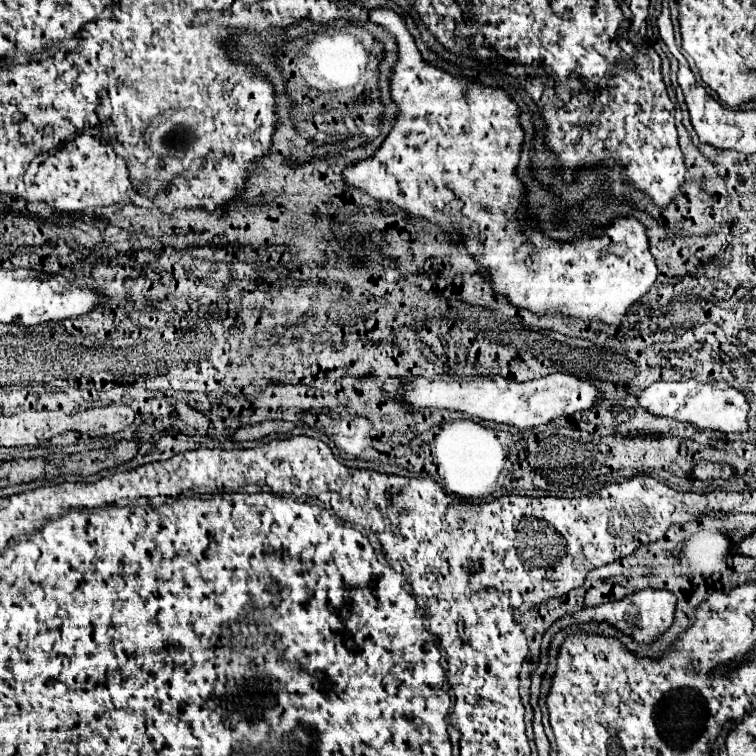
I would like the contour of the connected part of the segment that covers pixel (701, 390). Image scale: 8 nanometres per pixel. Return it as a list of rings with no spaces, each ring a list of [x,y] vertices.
[[[656,382],[644,388],[638,396],[640,404],[656,416],[668,416],[684,422],[692,422],[698,428],[718,432],[746,432],[750,404],[742,392],[728,386],[726,382]]]

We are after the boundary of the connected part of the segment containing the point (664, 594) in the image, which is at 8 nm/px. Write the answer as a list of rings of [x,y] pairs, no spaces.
[[[640,590],[640,592],[634,592],[634,594],[628,594],[624,600],[620,602],[610,602],[610,604],[604,604],[604,606],[598,606],[598,608],[584,608],[580,610],[578,614],[574,616],[566,616],[562,620],[558,620],[544,636],[544,642],[542,642],[542,658],[540,662],[544,662],[548,666],[548,646],[552,642],[552,636],[560,630],[566,630],[574,624],[586,624],[586,622],[608,622],[612,624],[614,628],[618,628],[622,634],[626,636],[632,636],[636,642],[640,644],[652,644],[656,642],[674,622],[674,612],[676,612],[676,596],[668,590]]]

